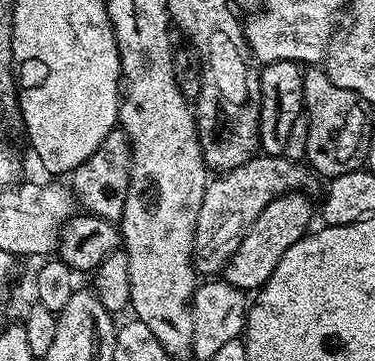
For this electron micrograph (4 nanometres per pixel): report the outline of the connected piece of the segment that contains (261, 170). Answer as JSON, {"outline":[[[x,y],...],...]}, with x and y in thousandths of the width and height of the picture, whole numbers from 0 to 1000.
{"outline":[[[680,427],[661,449],[629,460],[616,476],[573,485],[552,507],[544,526],[544,560],[533,560],[533,604],[523,604],[520,756],[539,762],[541,753],[539,765],[549,770],[589,756],[693,590],[757,537],[827,526],[816,521],[832,518],[837,499],[843,501],[840,479],[813,452],[773,446],[755,429],[707,427]]]}

